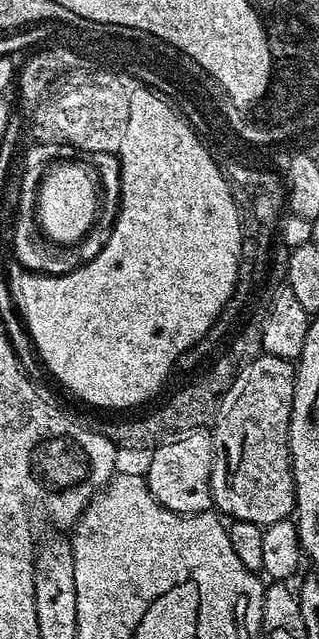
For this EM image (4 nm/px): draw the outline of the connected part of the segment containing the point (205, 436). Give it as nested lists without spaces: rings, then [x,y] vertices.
[[[191,429],[183,437],[151,450],[146,480],[150,495],[162,507],[175,513],[206,513],[213,508],[210,471],[212,470],[212,435],[208,429]]]

